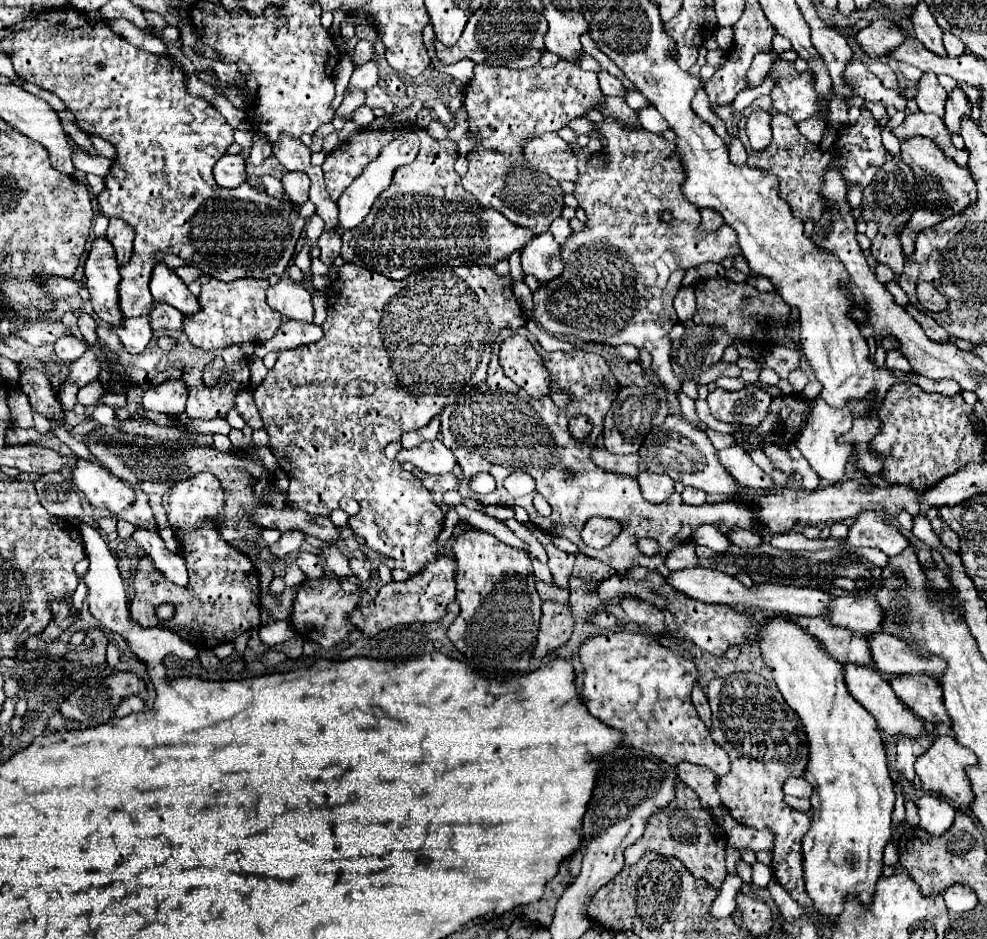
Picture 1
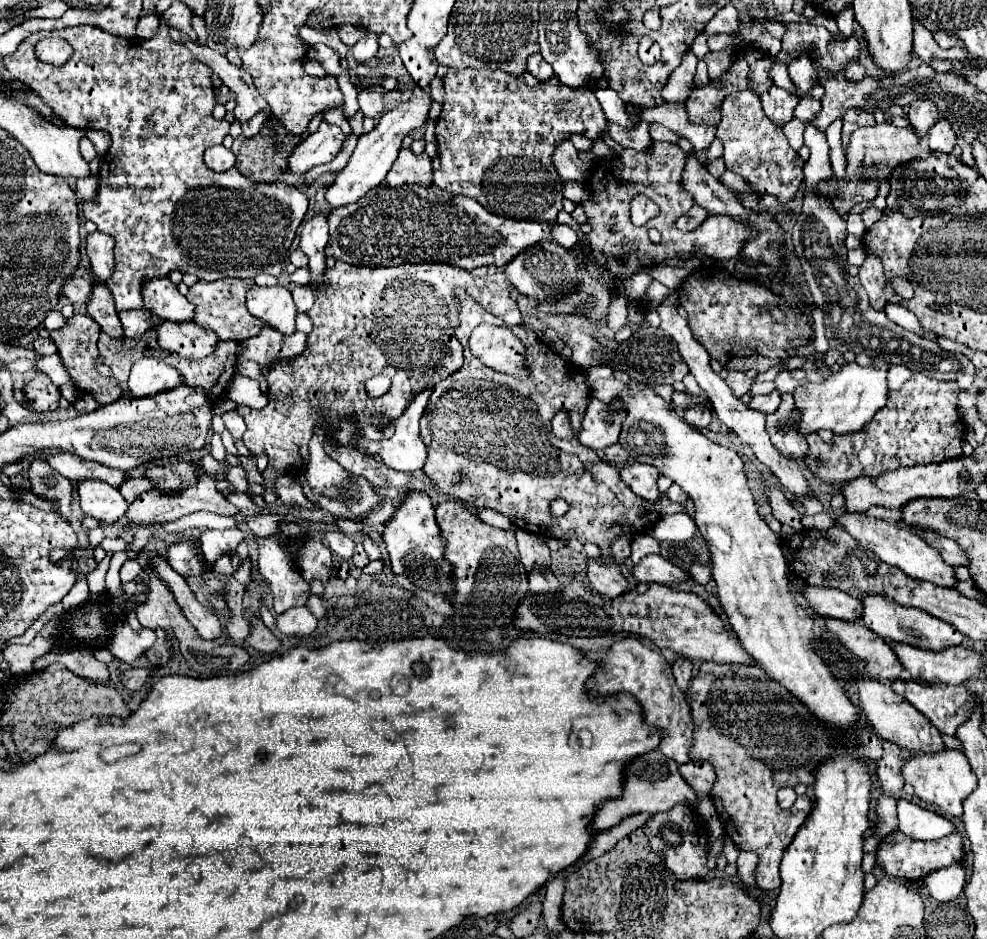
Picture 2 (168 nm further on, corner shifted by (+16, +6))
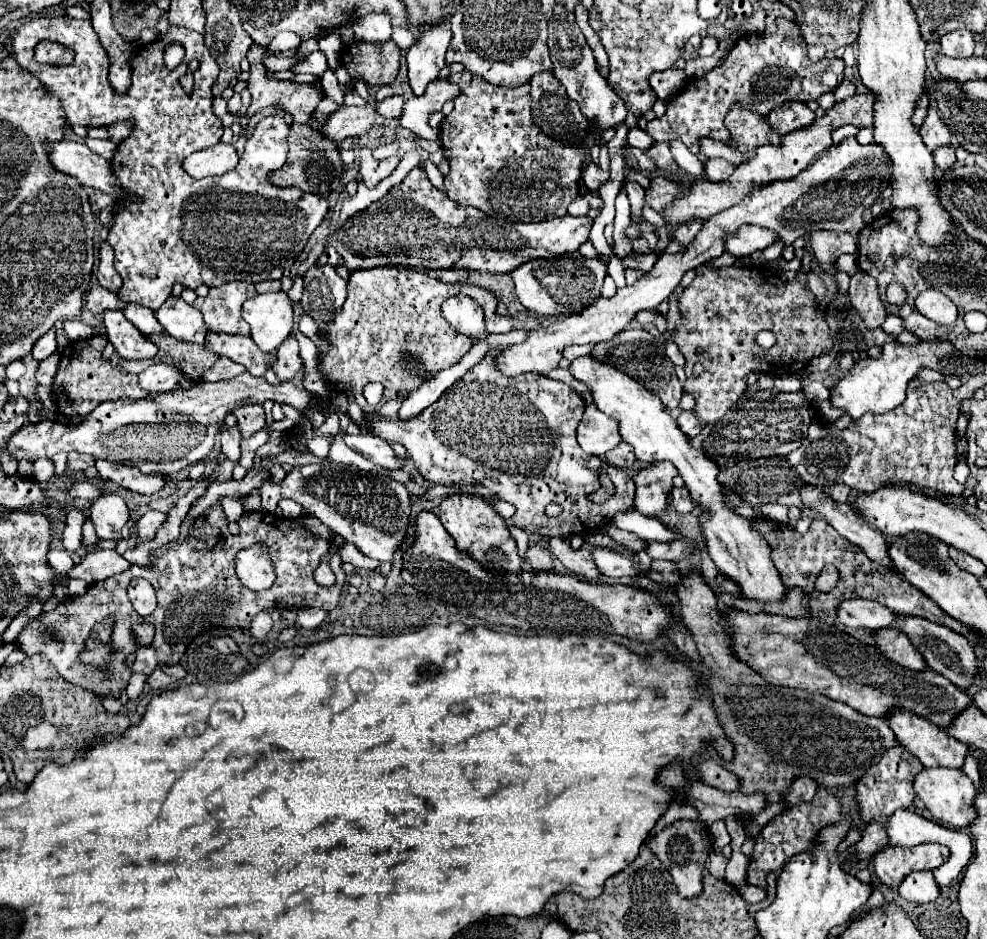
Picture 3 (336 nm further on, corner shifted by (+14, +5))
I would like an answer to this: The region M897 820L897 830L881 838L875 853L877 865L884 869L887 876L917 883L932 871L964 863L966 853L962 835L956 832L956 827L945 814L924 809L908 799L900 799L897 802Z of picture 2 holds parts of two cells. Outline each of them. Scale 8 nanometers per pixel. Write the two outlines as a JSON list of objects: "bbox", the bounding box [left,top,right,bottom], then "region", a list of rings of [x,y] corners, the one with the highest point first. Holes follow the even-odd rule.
[{"bbox":[897,799,956,840],"region":[[[908,799],[897,802],[897,820],[897,830],[915,840],[941,839],[956,831],[956,827],[945,814],[924,809]]]},{"bbox":[875,830,966,883],"region":[[[896,830],[881,838],[879,845],[875,853],[877,865],[884,869],[887,876],[903,882],[917,883],[917,881],[924,880],[932,871],[963,864],[966,855],[962,835],[956,831],[941,839],[923,841],[912,839]]]}]

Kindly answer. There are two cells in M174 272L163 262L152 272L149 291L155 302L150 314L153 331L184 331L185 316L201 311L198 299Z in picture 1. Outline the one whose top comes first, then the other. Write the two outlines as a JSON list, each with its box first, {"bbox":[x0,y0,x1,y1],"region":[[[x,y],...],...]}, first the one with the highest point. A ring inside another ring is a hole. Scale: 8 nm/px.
[{"bbox":[149,262,201,316],"region":[[[163,262],[156,264],[149,284],[149,291],[155,304],[165,303],[185,316],[198,313],[201,311],[198,299],[174,272]]]},{"bbox":[150,303,185,331],"region":[[[165,303],[154,304],[150,314],[151,327],[153,331],[158,329],[169,329],[172,331],[184,331],[185,315],[174,307],[167,306]]]}]

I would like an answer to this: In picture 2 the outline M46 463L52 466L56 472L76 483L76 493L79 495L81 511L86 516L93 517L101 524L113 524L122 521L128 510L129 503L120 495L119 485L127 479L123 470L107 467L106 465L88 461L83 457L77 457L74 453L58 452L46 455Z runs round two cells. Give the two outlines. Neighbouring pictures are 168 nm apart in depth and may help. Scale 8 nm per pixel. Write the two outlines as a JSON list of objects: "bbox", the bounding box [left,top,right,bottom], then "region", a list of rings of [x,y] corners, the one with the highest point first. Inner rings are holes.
[{"bbox":[46,452,127,488],"region":[[[69,452],[46,455],[46,463],[73,483],[78,482],[80,479],[97,479],[119,488],[119,485],[127,479],[127,475],[123,470],[110,468],[95,463],[95,461],[88,461],[88,459],[77,457],[74,453]]]},{"bbox":[76,479,129,524],"region":[[[80,479],[76,482],[81,511],[93,517],[101,524],[113,524],[122,521],[129,503],[119,488],[97,479]]]}]

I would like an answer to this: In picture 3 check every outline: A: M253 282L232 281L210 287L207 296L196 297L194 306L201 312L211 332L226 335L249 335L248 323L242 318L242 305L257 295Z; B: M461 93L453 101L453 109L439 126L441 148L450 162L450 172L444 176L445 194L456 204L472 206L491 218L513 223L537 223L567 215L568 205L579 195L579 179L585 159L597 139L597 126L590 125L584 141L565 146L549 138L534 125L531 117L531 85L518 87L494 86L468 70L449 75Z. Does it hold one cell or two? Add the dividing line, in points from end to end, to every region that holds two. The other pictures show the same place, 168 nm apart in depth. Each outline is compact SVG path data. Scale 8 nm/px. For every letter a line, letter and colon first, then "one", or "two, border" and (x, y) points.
A: one
B: one

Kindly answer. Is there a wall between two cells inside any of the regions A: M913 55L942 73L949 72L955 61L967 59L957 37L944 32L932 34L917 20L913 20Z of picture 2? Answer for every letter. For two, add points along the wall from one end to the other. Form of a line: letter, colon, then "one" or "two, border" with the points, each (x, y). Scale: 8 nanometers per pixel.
A: two, border (933, 34), (933, 39), (942, 48), (960, 46)

